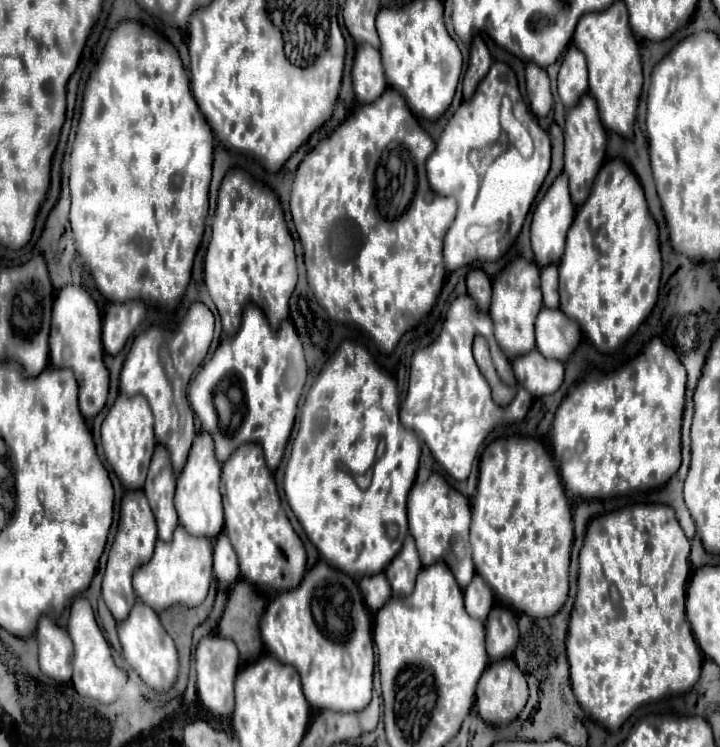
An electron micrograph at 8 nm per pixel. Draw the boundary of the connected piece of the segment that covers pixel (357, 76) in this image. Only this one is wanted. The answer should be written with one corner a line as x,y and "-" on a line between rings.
368,44
358,48
352,68
352,84
360,104
370,104
382,96
386,90
386,78
382,76
380,52
376,48
370,48

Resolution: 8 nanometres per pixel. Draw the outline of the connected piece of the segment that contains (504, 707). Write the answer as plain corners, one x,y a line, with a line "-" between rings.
508,658
508,660
490,662
490,666
482,674
482,678
478,682
478,688
476,688
476,710
478,710
480,718
488,724
494,724
494,726
508,724
522,712
526,700
528,700
526,678
522,676
522,672
514,664
514,660

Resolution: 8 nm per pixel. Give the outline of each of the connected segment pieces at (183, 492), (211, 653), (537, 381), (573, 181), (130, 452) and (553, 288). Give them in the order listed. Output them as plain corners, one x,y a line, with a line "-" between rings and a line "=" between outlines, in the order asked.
198,434
186,468
178,476
176,484
176,510
180,524
190,532
192,536
206,536
214,538
224,528
224,516
222,516
222,494
220,494
220,464
214,456
214,442
210,440
210,434
=
218,634
200,640
196,650
196,672
198,672
198,698
216,716
232,716
234,712
234,680
240,668
238,648
232,640
=
538,350
512,360
512,370
516,382
534,398
554,394
564,380
564,364
558,364
558,360
546,360
=
584,94
582,100
578,102
578,106
568,110
564,136
566,136
566,146
564,146
564,170
562,172
568,178
570,196
572,196
574,206
580,206
586,202
586,196
590,194
590,188
594,182
594,176
598,174
598,170
604,162
604,154
606,154
606,130
602,128
598,108
590,94
=
118,396
114,406
110,408
106,420
102,422
102,446
106,460
114,468
116,476
124,484
126,490
142,490
148,464
152,460
152,452
156,448
154,444
154,418
150,416
150,406
142,396
=
554,264
542,268
542,294
546,308
558,308
558,268

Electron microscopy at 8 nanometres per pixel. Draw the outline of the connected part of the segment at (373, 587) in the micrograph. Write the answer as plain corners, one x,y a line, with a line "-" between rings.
384,574
364,576
364,578
360,580
360,590
362,590
362,596
364,596
366,606
368,606
372,612
378,612
378,610
388,602
388,598
392,596
390,584
388,584
388,580
386,580

